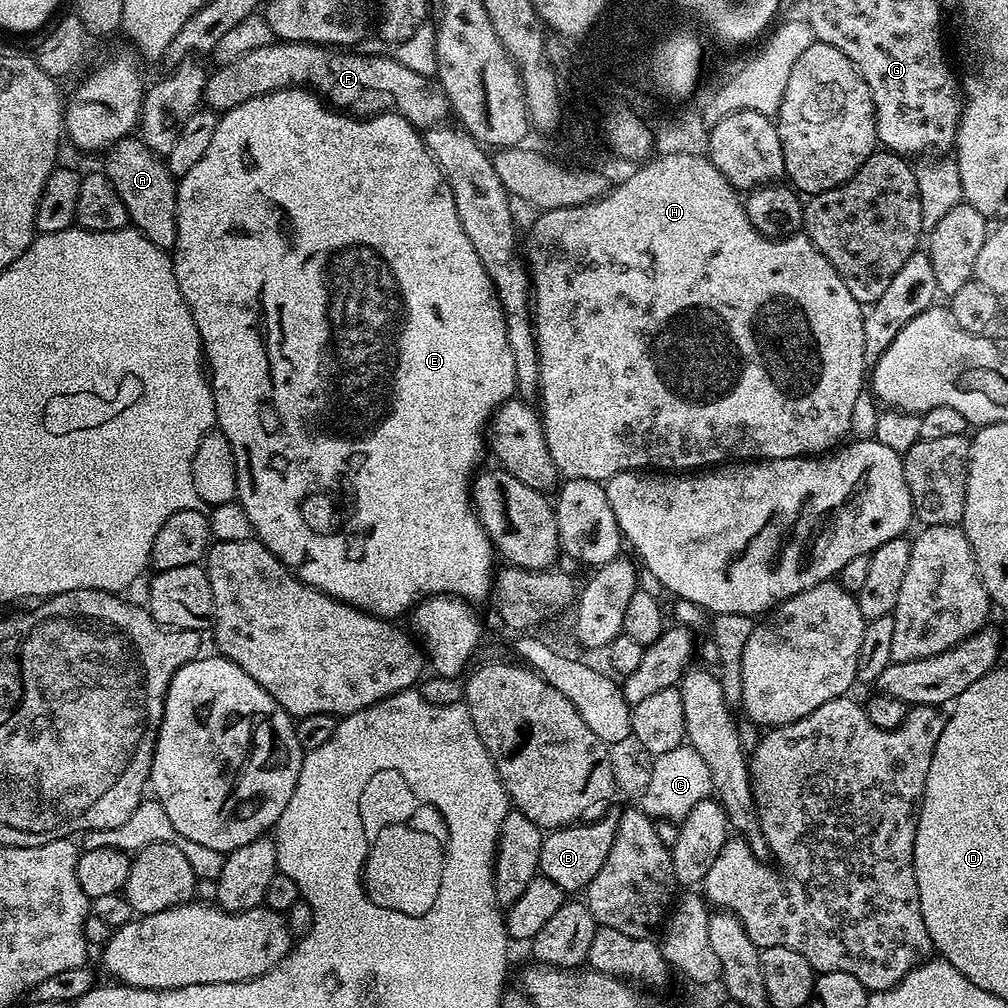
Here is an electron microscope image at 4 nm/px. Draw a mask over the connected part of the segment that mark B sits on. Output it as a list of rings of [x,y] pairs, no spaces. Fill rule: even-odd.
[[[614,811],[591,820],[569,824],[566,828],[553,828],[542,842],[539,875],[550,878],[550,882],[554,882],[554,886],[558,886],[566,894],[583,893],[594,874],[602,870],[602,862],[606,862],[606,854],[613,845],[620,817]],[[588,822],[589,824],[584,824]]]

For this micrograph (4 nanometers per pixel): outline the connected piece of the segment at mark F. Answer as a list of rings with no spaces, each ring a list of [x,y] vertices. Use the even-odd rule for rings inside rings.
[[[271,42],[260,44],[237,60],[228,60],[221,68],[212,68],[204,87],[203,103],[217,114],[229,112],[250,98],[265,96],[283,88],[303,86],[319,94],[333,109],[356,110],[361,104],[365,113],[397,112],[418,130],[445,123],[450,116],[448,96],[439,83],[402,66],[391,55],[363,56],[360,50],[341,50],[323,44]]]

